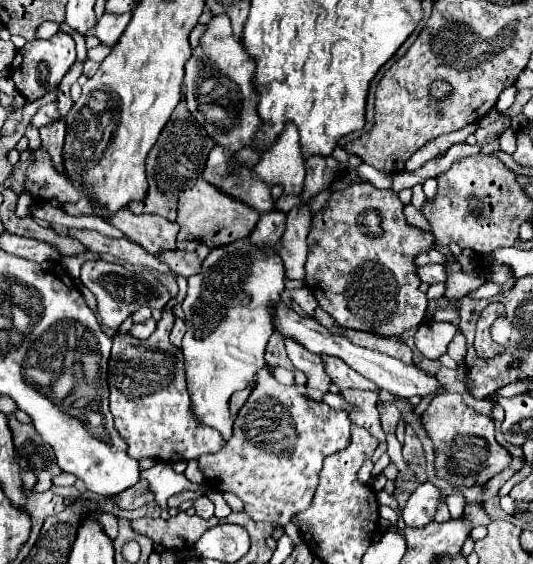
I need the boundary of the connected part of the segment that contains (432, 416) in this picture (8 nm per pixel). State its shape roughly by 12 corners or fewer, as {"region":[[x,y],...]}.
{"region":[[455,393],[423,413],[437,475],[483,485],[513,455]]}

